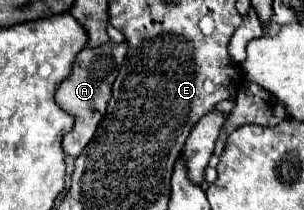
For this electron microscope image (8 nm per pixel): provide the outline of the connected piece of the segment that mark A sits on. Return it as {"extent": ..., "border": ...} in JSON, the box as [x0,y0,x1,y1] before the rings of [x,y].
{"extent":[54,41,128,157],"border":[[[108,41],[106,45],[96,47],[96,49],[86,47],[84,51],[78,53],[78,57],[72,65],[72,73],[58,85],[58,89],[54,93],[58,107],[64,109],[66,113],[72,113],[72,117],[74,117],[74,127],[68,135],[64,135],[64,141],[62,141],[62,149],[66,155],[78,157],[82,153],[82,149],[94,137],[98,123],[106,113],[106,105],[108,105],[110,93],[112,93],[112,83],[116,79],[116,73],[120,69],[124,57],[126,57],[126,49],[128,49],[126,43],[118,45],[112,41]]]}

